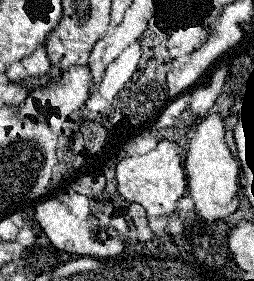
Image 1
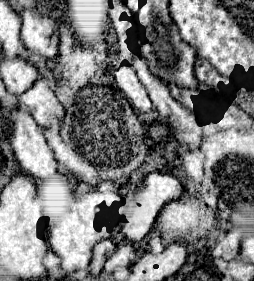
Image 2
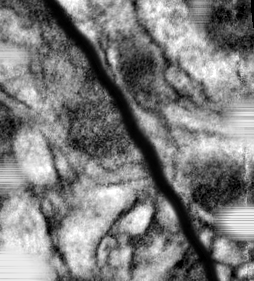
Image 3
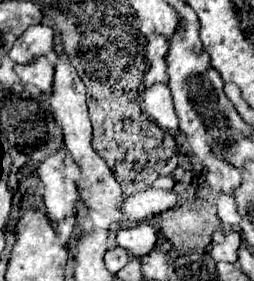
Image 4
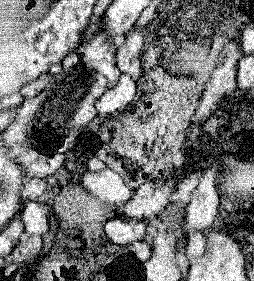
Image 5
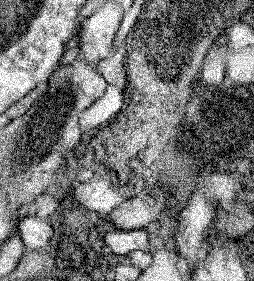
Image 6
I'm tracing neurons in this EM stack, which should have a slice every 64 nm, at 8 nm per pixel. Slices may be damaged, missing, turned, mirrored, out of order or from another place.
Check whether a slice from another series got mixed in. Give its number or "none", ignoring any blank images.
none

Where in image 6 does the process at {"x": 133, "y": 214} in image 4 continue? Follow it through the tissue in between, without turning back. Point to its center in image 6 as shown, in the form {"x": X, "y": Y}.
{"x": 95, "y": 196}

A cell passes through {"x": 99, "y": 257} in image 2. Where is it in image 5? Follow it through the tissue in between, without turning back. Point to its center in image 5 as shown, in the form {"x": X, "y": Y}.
{"x": 140, "y": 250}

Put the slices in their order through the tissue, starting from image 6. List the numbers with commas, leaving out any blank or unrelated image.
6, 5, 4, 3, 2, 1

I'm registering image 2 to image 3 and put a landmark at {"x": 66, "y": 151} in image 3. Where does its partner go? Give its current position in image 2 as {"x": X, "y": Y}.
{"x": 68, "y": 156}

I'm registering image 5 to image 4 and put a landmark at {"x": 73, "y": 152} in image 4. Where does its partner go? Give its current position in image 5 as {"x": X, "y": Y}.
{"x": 200, "y": 150}

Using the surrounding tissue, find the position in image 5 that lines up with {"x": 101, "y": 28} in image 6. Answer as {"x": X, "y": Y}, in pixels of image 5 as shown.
{"x": 119, "y": 18}

